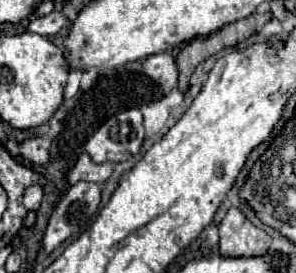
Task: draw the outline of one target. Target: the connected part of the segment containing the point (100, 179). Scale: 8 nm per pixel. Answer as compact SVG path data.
M83 152L69 172L69 184L77 184L79 180L103 184L113 172L113 164L93 164L93 160Z

